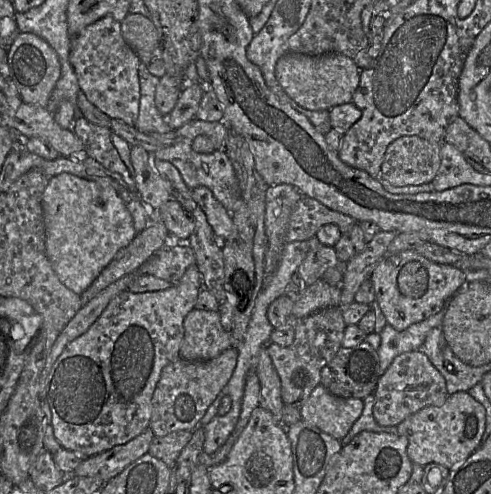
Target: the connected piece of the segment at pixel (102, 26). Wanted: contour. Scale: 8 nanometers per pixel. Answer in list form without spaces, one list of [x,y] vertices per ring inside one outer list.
[[[106,16],[88,25],[80,34],[71,38],[69,61],[77,76],[80,90],[92,104],[111,119],[120,120],[130,126],[135,125],[139,115],[140,83],[138,68],[141,59],[124,41],[120,22],[111,16]]]

